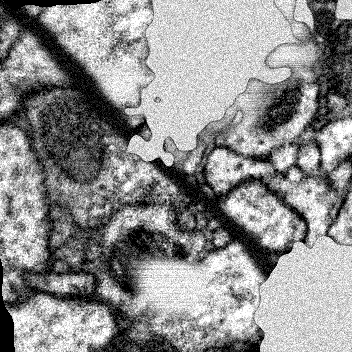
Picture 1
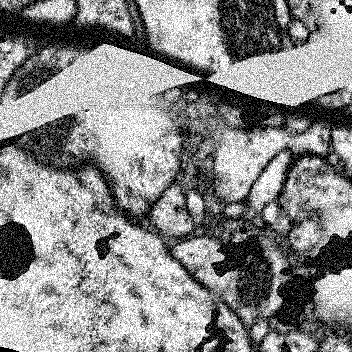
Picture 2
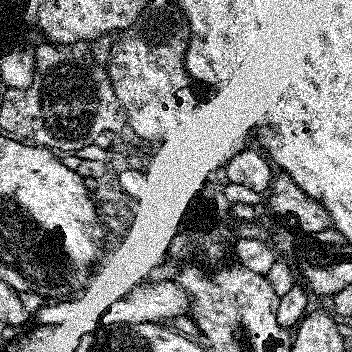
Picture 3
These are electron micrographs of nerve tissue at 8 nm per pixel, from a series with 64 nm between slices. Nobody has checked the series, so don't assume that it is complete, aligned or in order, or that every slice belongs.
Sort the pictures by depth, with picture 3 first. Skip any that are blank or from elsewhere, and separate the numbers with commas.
3, 2, 1

